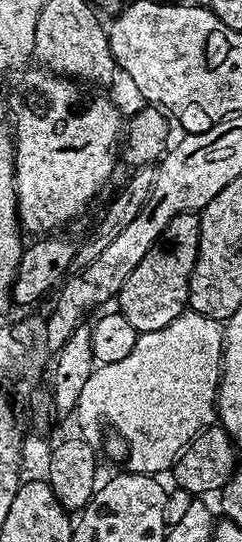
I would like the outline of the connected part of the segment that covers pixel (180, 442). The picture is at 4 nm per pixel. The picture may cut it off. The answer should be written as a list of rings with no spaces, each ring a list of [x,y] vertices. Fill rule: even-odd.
[[[189,309],[182,312],[180,317],[176,317],[176,321],[172,321],[172,325],[164,325],[164,329],[156,329],[155,331],[141,332],[136,341],[136,345],[132,345],[132,353],[128,353],[128,357],[124,357],[121,361],[112,361],[95,366],[92,377],[88,377],[88,382],[84,384],[84,389],[80,393],[80,401],[78,402],[78,410],[76,412],[76,420],[78,419],[78,427],[81,438],[87,443],[97,444],[103,438],[104,430],[102,426],[107,423],[110,429],[113,429],[126,443],[125,466],[130,467],[129,470],[135,475],[152,475],[161,476],[161,471],[169,472],[173,468],[174,462],[178,456],[185,451],[186,446],[195,439],[201,431],[207,427],[215,426],[216,416],[218,413],[218,382],[222,380],[222,348],[224,346],[224,327],[219,320],[209,319],[200,313]]]

